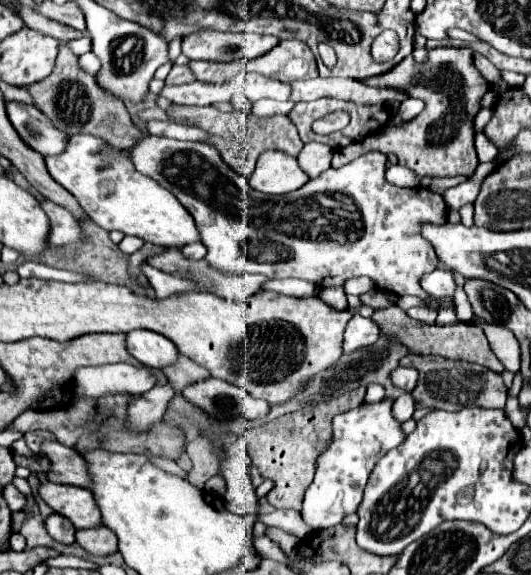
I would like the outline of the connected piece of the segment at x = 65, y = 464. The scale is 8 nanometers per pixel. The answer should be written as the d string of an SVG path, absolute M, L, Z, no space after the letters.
M45 440L41 444L41 450L51 462L47 480L57 482L57 484L73 484L81 488L87 488L91 484L83 456L79 456L71 448L65 448L63 444L55 440Z

